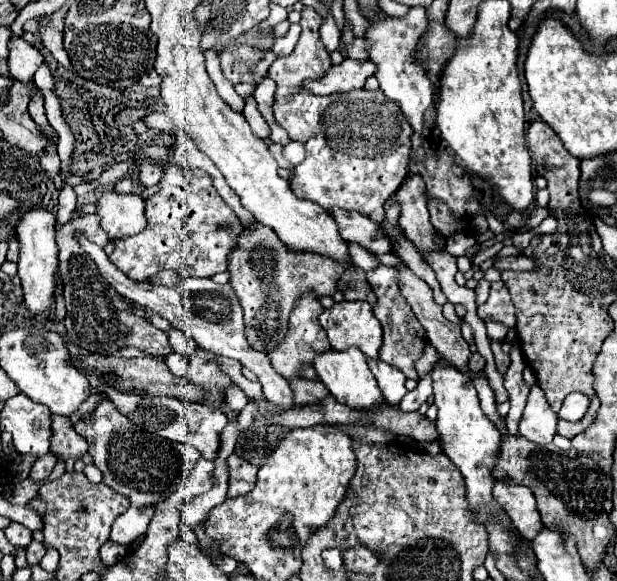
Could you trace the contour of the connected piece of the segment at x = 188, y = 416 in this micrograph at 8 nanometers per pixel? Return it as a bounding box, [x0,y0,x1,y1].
[130,396,228,460]

